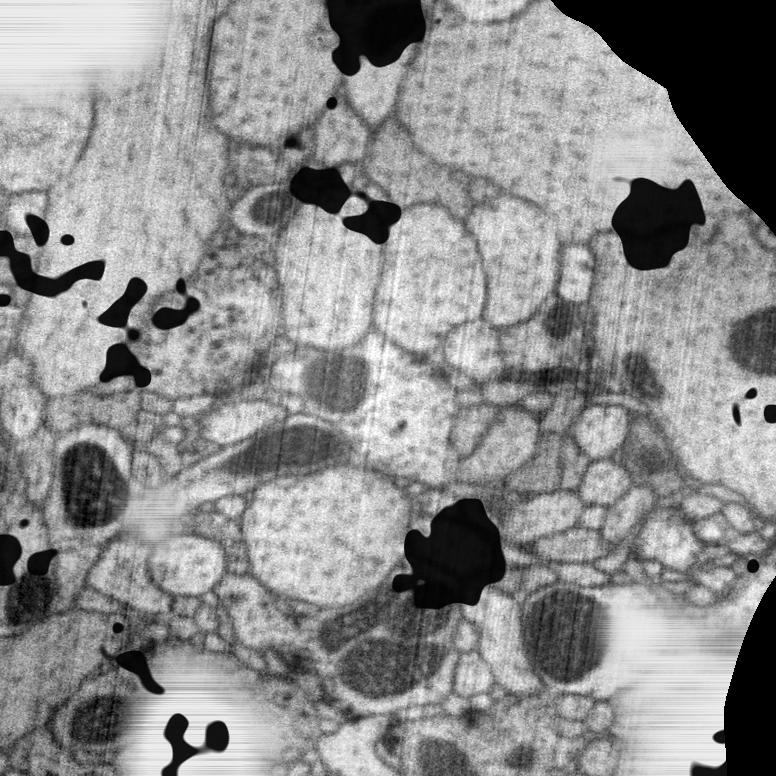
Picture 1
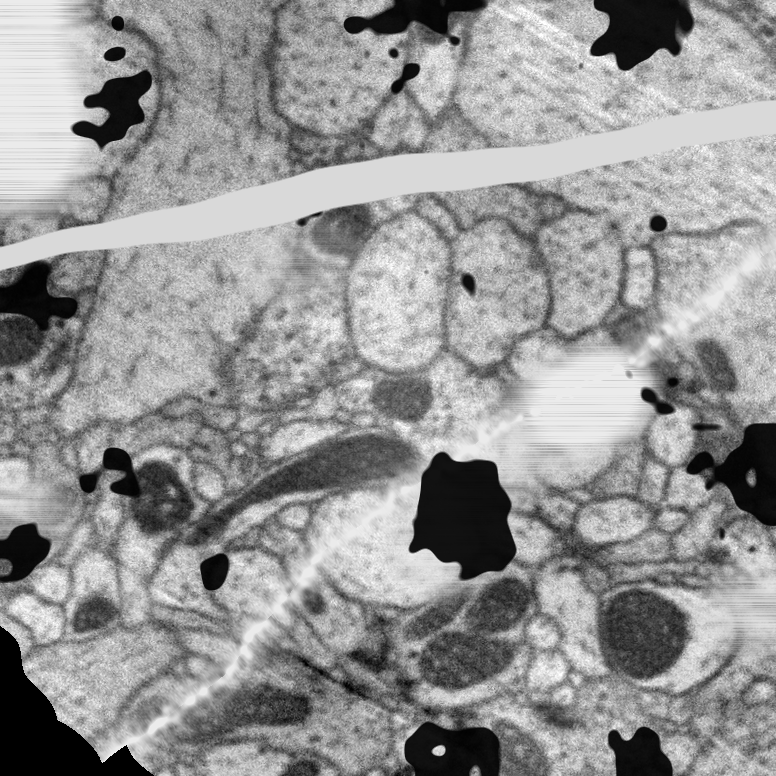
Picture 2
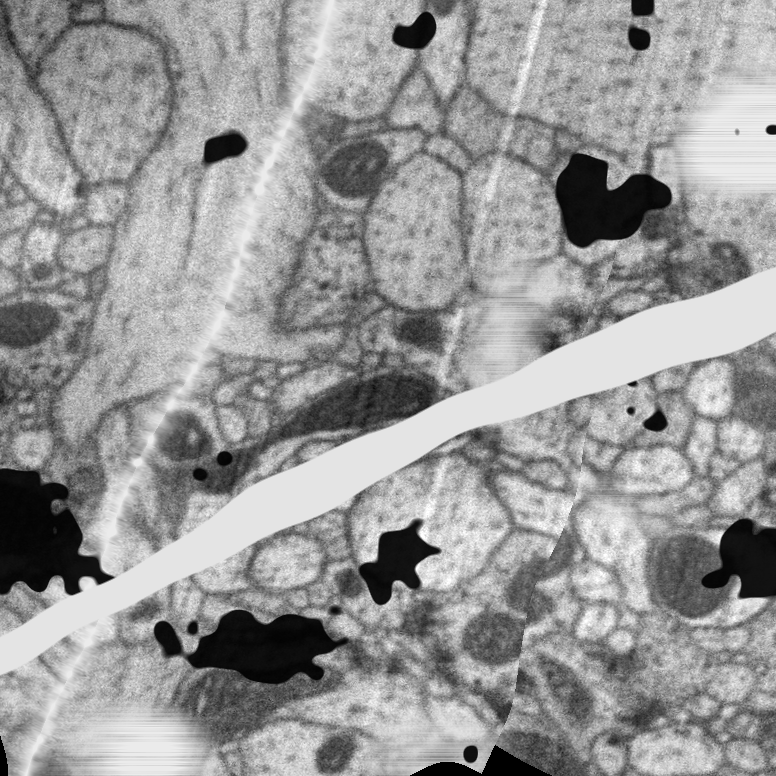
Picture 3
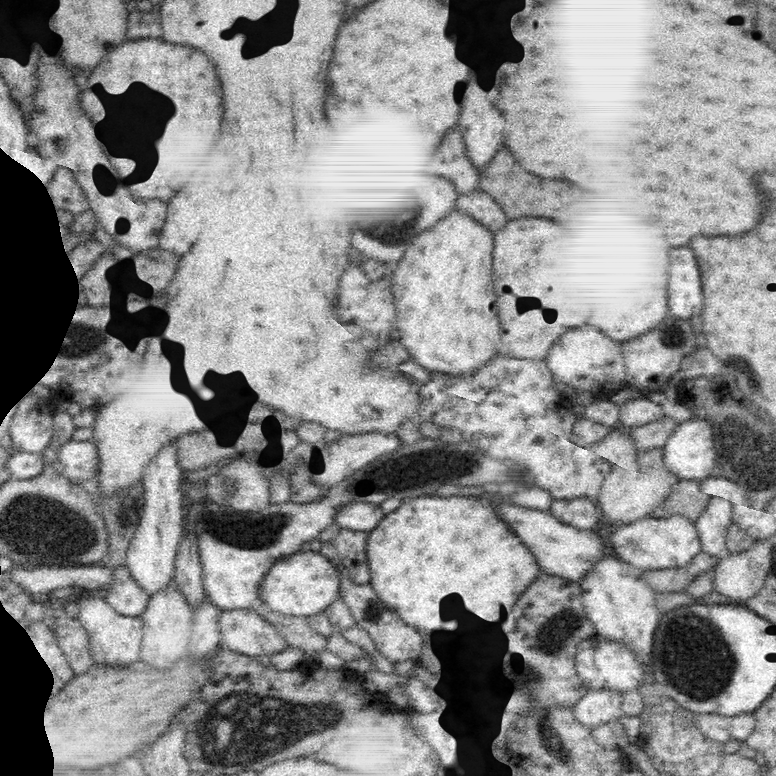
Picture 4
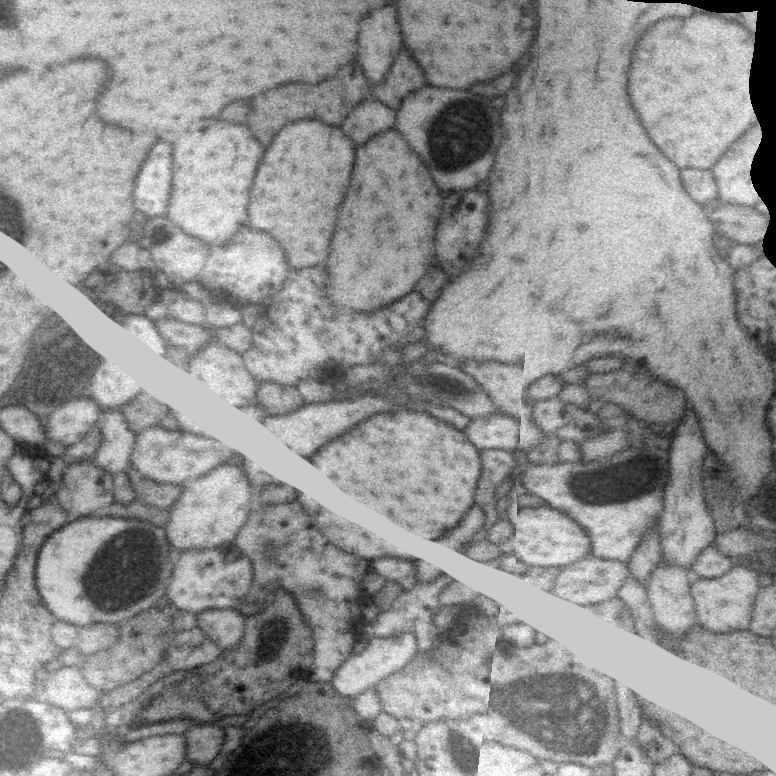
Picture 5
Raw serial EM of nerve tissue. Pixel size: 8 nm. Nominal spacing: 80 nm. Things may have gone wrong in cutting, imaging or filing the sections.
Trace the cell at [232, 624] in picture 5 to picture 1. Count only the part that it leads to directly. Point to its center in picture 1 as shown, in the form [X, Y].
[473, 676]

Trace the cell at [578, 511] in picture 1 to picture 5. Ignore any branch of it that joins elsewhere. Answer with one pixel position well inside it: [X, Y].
[173, 457]

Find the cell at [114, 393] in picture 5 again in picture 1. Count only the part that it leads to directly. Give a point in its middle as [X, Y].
[599, 431]

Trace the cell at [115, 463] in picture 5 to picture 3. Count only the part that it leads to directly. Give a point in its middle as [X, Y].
[702, 444]

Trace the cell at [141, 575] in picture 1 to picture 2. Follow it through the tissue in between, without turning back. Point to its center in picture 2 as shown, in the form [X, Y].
[361, 457]

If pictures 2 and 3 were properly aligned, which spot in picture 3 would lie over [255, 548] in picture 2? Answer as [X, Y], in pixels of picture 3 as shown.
[305, 531]

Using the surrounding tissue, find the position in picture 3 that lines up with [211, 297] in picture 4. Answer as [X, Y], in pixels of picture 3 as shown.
[146, 271]

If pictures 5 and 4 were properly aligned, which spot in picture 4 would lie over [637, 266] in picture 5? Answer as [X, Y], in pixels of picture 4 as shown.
[236, 328]

